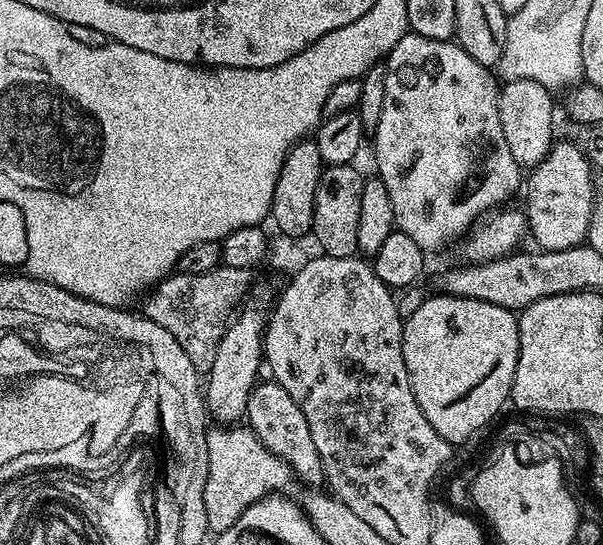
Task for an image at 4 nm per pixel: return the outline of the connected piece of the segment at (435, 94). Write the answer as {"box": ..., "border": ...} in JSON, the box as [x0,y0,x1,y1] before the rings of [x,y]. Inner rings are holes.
{"box":[373,34,521,254],"border":[[[408,34],[401,38],[401,42],[397,42],[397,46],[393,46],[393,50],[385,58],[385,110],[381,110],[381,122],[377,122],[377,130],[373,134],[375,164],[379,167],[377,175],[381,182],[385,182],[385,190],[389,190],[389,202],[393,202],[393,218],[396,229],[409,234],[409,238],[413,238],[413,242],[417,242],[417,246],[421,246],[424,253],[431,254],[438,248],[453,243],[455,239],[456,243],[471,231],[480,217],[506,205],[510,201],[507,199],[518,188],[520,191],[521,176],[519,180],[519,173],[521,173],[521,167],[510,154],[509,145],[502,133],[502,120],[499,117],[500,89],[496,77],[488,69],[473,62],[473,58],[469,58],[469,54],[465,54],[465,50],[451,40],[434,40]]]}

